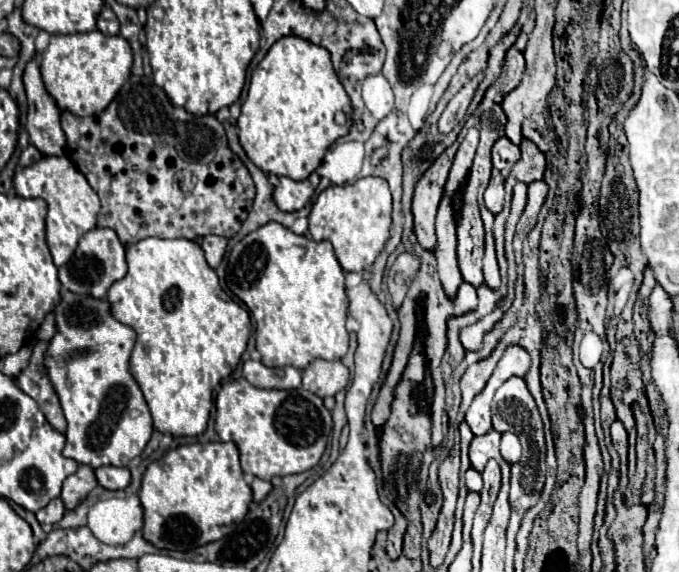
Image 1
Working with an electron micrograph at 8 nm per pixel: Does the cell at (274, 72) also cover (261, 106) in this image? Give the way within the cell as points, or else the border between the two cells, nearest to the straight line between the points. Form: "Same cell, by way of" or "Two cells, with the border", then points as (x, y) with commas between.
Same cell, by way of (262, 105)

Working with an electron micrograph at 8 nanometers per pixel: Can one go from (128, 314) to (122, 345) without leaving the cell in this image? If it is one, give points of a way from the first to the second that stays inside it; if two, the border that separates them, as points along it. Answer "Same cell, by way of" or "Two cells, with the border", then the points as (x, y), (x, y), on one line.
Two cells, with the border (109, 311), (116, 320), (136, 331), (135, 348), (132, 350), (129, 364)

